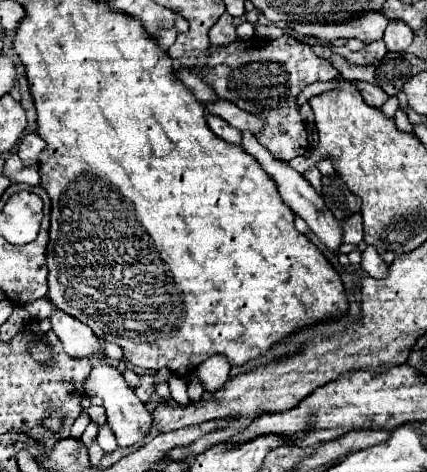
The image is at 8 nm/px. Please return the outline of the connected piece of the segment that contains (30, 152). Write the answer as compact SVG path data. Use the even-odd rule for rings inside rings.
M36 132L26 134L26 136L22 138L22 142L20 142L18 158L20 158L22 162L26 162L28 166L36 166L36 164L38 164L38 154L40 154L42 148L46 148L46 142L44 142Z

